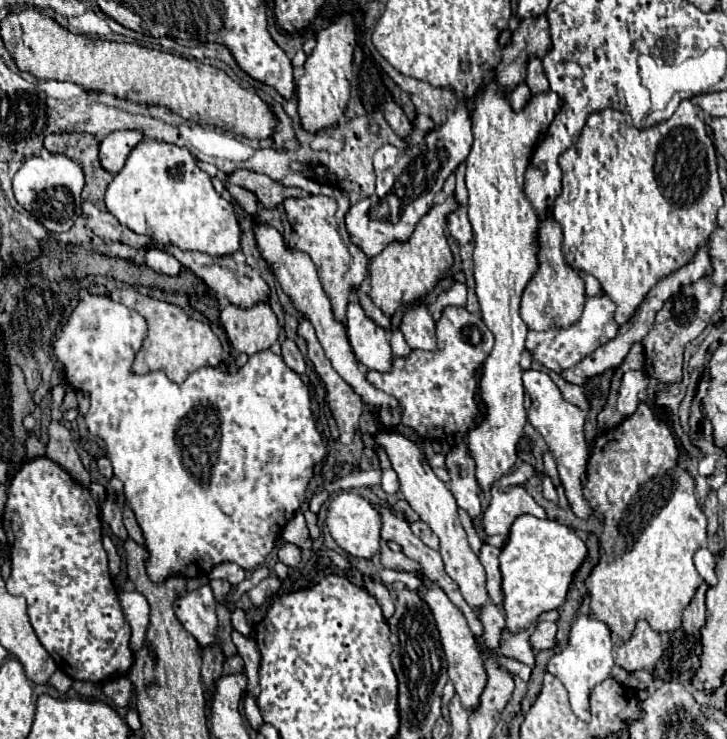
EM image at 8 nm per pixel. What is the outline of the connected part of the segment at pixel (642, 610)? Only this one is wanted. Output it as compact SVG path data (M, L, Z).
M645 401L639 403L637 411L629 417L623 419L623 423L619 423L615 429L603 433L601 437L595 439L595 445L593 445L593 451L591 451L591 457L589 457L589 463L587 463L587 483L583 487L583 495L585 499L589 501L589 505L599 511L603 515L603 535L601 535L601 547L603 547L603 555L599 559L599 563L595 565L595 569L591 571L591 575L585 579L585 585L589 589L589 595L591 595L591 607L593 607L593 617L595 619L601 619L605 621L615 639L629 639L631 633L633 633L633 627L639 619L645 619L655 631L659 633L671 633L675 629L681 627L681 613L683 609L689 605L689 601L693 599L697 587L703 583L701 575L697 573L695 565L693 565L693 555L697 549L703 549L709 545L709 537L707 537L707 517L703 513L703 509L699 507L697 499L695 499L695 479L693 475L679 467L679 457L681 457L681 449L667 425L665 419L659 419L659 415L653 411L653 407L649 407Z

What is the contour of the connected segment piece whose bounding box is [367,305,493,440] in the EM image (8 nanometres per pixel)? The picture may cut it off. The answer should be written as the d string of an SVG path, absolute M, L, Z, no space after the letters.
M445 307L437 325L435 325L435 335L437 335L437 349L435 351L421 351L413 349L407 357L393 357L391 371L379 373L379 371L367 371L367 381L375 387L385 391L387 395L395 397L401 405L401 425L411 427L421 439L443 440L447 437L457 435L467 435L475 423L481 417L481 401L477 395L477 375L487 359L487 355L493 349L493 333L487 329L487 325L481 321L481 317L469 313L465 307Z

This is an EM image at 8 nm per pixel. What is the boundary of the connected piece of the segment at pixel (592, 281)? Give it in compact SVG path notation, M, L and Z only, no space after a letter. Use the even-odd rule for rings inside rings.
M579 271L579 275L581 275L581 279L585 281L585 291L587 291L587 295L601 295L601 293L603 293L599 281L597 281L593 275L587 275L587 273L583 273L583 271Z

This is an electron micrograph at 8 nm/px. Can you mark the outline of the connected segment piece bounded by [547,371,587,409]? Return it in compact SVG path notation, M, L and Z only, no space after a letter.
M547 371L547 375L549 375L549 377L553 379L553 383L559 387L561 395L565 397L565 401L569 401L569 403L577 405L579 409L587 409L587 395L585 395L583 387L567 383L567 381L565 381L559 373L555 373L555 371Z

